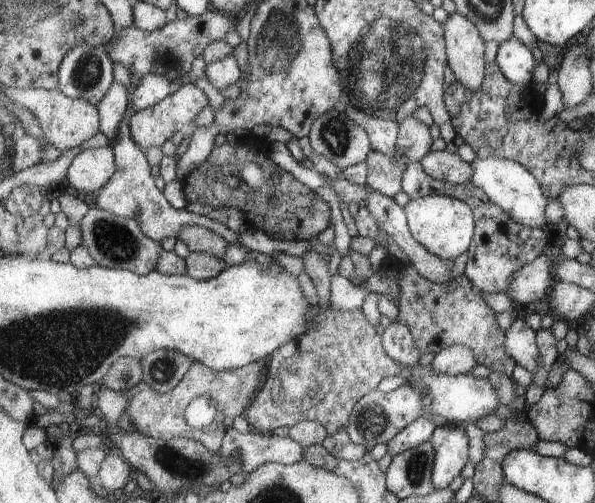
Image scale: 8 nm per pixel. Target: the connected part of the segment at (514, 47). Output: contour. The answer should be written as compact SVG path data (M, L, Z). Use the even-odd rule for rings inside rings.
M513 37L509 42L499 45L495 62L503 71L505 78L515 84L532 83L538 64L531 48Z

